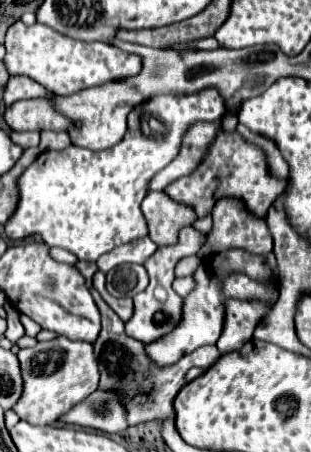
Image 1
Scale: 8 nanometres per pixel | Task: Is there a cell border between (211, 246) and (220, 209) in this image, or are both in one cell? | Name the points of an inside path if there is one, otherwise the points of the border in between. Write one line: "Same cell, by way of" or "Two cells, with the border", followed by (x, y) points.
Same cell, by way of (218, 224)

